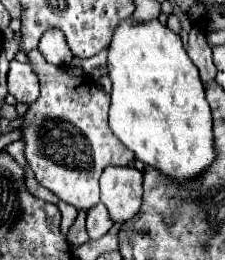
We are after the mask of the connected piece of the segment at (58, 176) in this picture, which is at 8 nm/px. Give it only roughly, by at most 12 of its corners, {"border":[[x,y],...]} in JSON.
{"border":[[28,53],[40,97],[26,161],[78,211],[106,165],[134,153],[108,127],[110,95]]}

